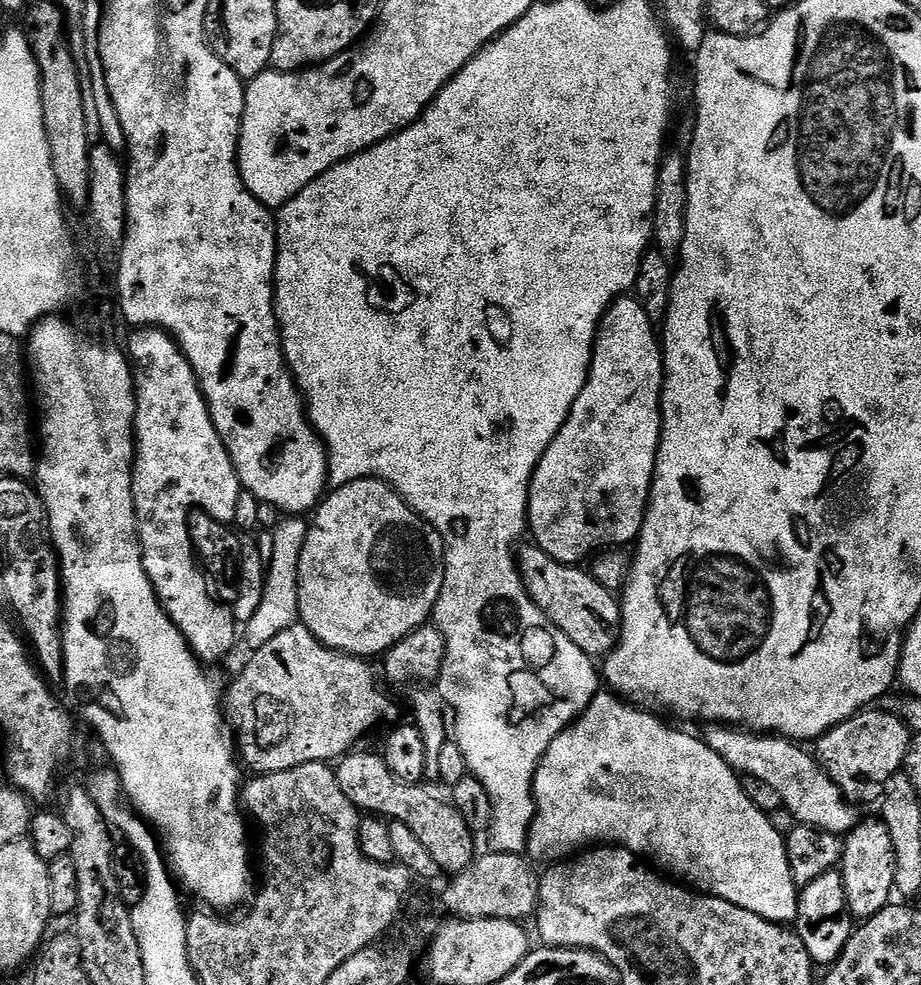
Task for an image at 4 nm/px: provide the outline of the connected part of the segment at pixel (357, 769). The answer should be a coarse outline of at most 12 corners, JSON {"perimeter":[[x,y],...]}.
{"perimeter":[[347,753],[342,794],[403,822],[441,873],[470,867],[466,818],[423,783],[407,784],[383,755]]}

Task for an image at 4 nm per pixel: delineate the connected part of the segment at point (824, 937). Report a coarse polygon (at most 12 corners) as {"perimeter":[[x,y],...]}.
{"perimeter":[[844,879],[799,889],[794,931],[813,965],[836,963],[854,931]]}

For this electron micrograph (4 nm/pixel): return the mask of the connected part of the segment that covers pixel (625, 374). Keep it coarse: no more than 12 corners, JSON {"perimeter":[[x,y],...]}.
{"perimeter":[[635,298],[528,486],[531,539],[579,565],[631,545],[664,353]]}

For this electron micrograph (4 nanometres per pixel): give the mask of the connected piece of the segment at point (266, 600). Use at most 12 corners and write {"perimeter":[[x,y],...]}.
{"perimeter":[[284,518],[273,531],[264,597],[242,636],[249,649],[300,615],[298,566],[308,524]]}

